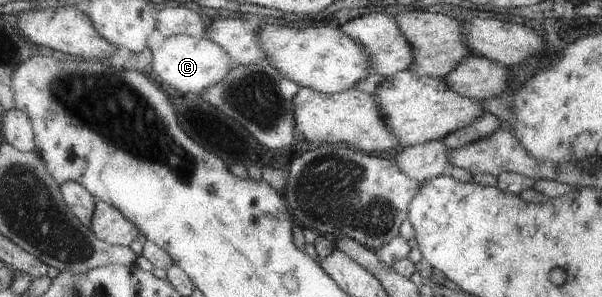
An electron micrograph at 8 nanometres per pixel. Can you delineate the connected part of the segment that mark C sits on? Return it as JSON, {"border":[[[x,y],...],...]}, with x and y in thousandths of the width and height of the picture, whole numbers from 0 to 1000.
{"border":[[[311,114],[281,121],[269,152],[254,168],[256,195],[249,246],[264,273],[274,273],[301,313],[334,313],[370,266],[380,232],[394,219],[362,152],[347,128],[329,128]]]}

